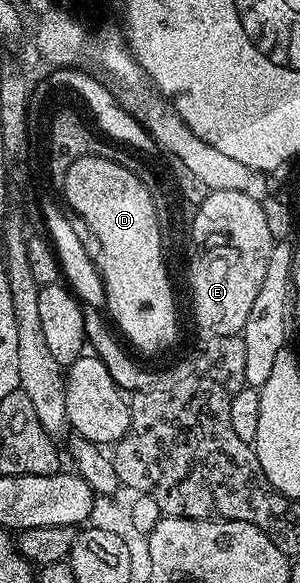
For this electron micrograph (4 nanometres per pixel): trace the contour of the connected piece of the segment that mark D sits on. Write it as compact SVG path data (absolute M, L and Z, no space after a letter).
M83 157L70 163L62 185L69 207L92 228L100 244L98 266L104 279L106 309L115 328L126 341L128 336L129 346L137 345L152 353L176 337L176 297L174 287L164 281L164 269L160 269L160 244L156 237L156 217L152 217L152 201L140 189L137 177L110 159Z

